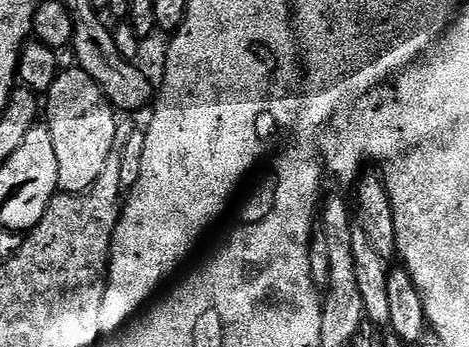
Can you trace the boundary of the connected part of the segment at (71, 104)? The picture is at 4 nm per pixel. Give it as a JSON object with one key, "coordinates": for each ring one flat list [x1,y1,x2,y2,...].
{"coordinates":[[84,67,59,71,44,92,44,127,52,134,56,149,58,187,62,192,86,192,104,174,120,120,110,99]]}

